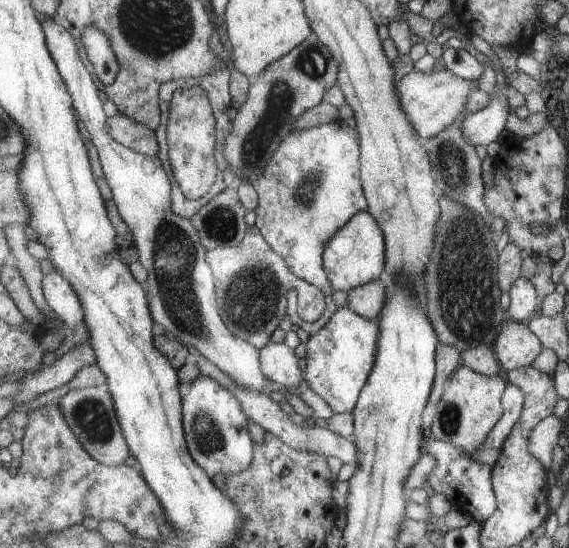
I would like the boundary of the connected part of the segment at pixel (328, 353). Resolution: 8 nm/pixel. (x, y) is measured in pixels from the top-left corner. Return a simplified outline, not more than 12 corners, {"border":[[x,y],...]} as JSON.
{"border":[[338,307],[306,346],[305,381],[351,412],[378,360],[381,320]]}

